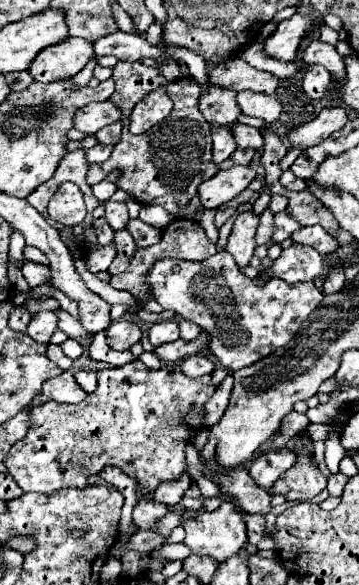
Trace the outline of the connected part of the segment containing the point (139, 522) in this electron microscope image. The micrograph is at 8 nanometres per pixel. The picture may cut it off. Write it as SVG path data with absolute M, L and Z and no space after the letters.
M141 496L135 510L133 510L133 524L139 530L157 530L159 520L169 512L169 506L157 504L151 498Z

